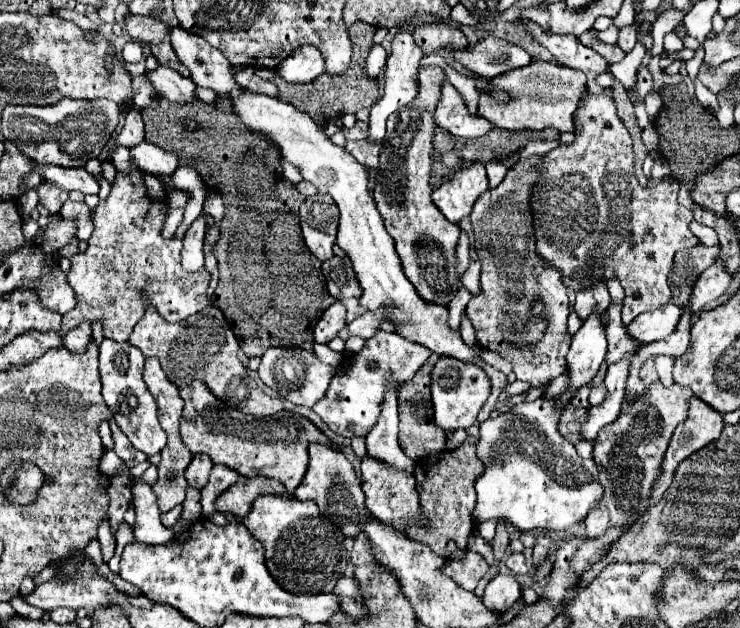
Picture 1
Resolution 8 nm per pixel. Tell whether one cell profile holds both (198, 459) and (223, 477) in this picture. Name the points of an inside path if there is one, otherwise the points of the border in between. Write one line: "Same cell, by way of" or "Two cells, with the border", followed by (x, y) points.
Two cells, with the border (201, 489), (203, 489), (207, 485), (214, 464)

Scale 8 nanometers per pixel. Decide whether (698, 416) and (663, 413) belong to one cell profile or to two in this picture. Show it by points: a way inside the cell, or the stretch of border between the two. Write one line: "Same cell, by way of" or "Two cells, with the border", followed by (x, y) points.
Two cells, with the border (653, 492), (655, 484), (662, 474), (661, 468), (665, 452), (667, 452), (673, 432), (681, 422), (687, 419), (689, 411), (688, 401), (694, 395)

